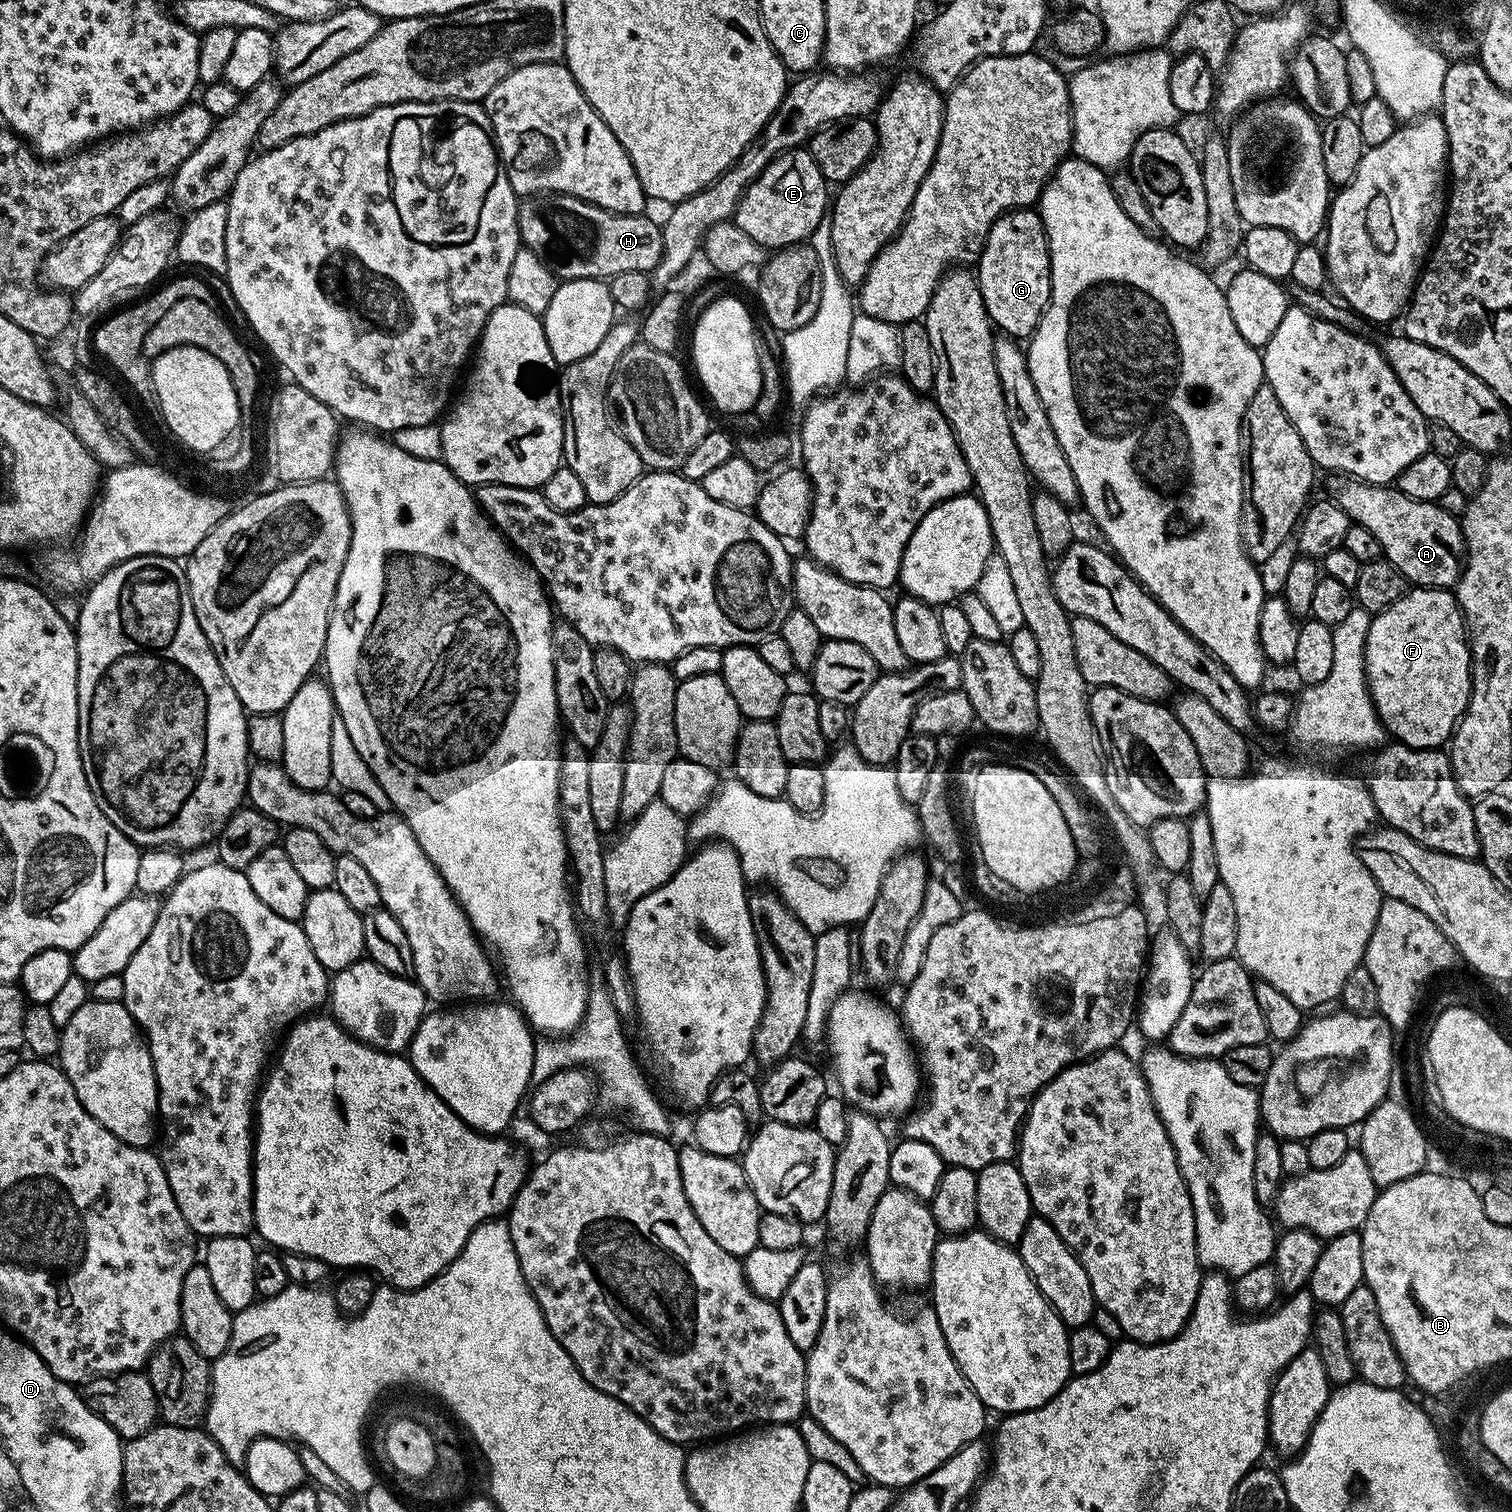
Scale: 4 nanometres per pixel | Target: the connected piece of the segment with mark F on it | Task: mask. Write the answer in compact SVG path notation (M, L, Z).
M1416 586L1405 592L1404 596L1398 598L1398 602L1394 602L1389 608L1375 613L1372 616L1372 625L1364 639L1364 679L1371 707L1378 717L1379 723L1381 725L1385 724L1396 735L1393 737L1399 743L1409 744L1412 748L1439 749L1451 737L1457 720L1464 715L1464 710L1468 707L1468 694L1472 690L1472 656L1468 653L1468 638L1464 626L1464 615L1460 612L1460 605L1457 604L1455 595L1451 591L1442 588Z

